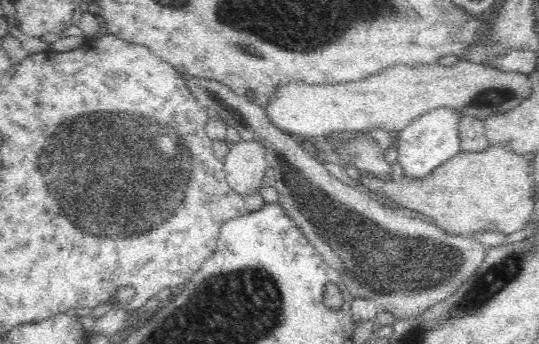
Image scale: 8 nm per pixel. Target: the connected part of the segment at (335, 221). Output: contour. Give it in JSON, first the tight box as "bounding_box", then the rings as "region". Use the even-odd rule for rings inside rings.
{"bounding_box":[180,73,489,319],"region":[[[186,73],[180,75],[202,108],[218,112],[226,127],[234,128],[242,140],[258,142],[266,148],[265,160],[272,168],[273,186],[279,193],[278,203],[296,222],[306,239],[322,254],[326,263],[340,272],[340,277],[353,298],[360,296],[373,299],[381,310],[391,313],[396,319],[418,317],[426,309],[430,309],[430,306],[450,297],[476,273],[477,269],[480,269],[489,247],[474,236],[464,237],[446,233],[434,222],[408,217],[370,199],[358,186],[348,186],[332,176],[324,163],[314,158],[310,148],[306,149],[304,144],[292,135],[277,129],[265,109],[248,101],[246,96],[237,95],[230,87],[218,81],[191,77]]]}

